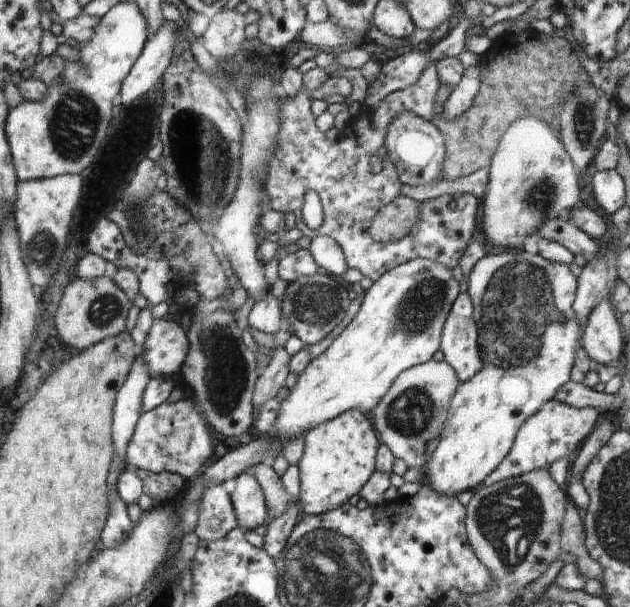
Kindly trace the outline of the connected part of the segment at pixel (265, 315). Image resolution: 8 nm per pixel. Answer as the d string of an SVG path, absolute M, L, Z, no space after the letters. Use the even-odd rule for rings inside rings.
M271 291L255 302L248 316L249 326L264 333L280 331L283 321L281 302Z

